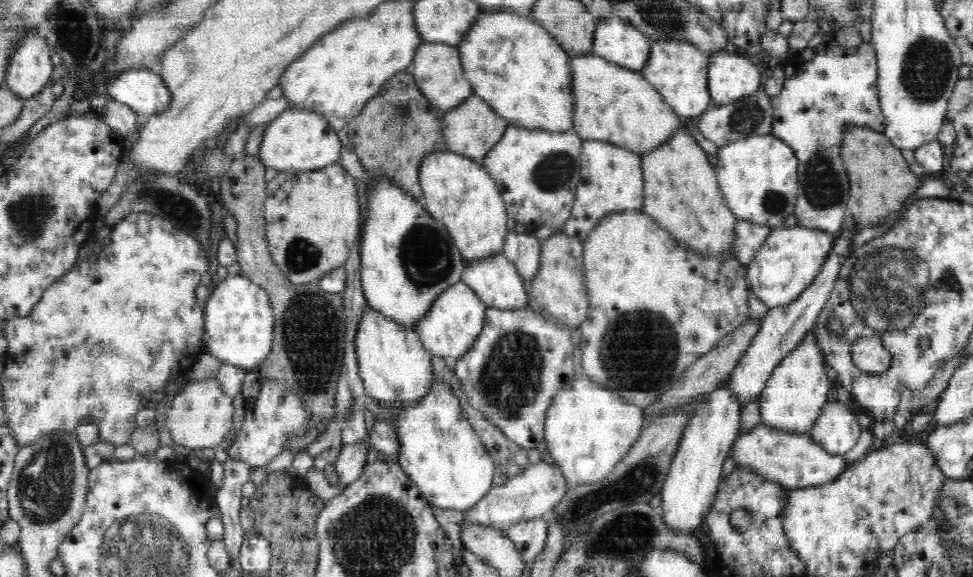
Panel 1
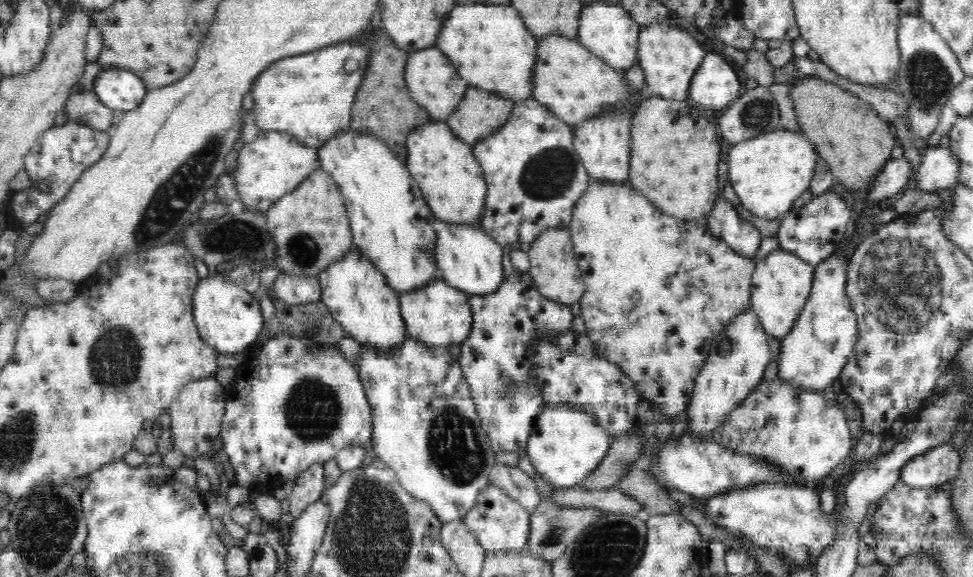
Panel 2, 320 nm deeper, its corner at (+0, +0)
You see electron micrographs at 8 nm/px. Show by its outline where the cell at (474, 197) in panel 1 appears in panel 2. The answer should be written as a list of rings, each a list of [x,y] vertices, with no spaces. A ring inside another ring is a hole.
[[[433,122],[432,124],[424,124],[423,127],[418,127],[408,134],[405,145],[407,148],[405,165],[414,182],[420,187],[422,196],[426,199],[437,223],[478,226],[477,224],[482,222],[487,195],[487,182],[484,180],[480,163],[473,155],[473,148],[454,135],[446,122],[436,122],[436,124]]]

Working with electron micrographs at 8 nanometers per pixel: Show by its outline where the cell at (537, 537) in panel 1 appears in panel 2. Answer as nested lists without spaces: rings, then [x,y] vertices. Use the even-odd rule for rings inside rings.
[[[492,484],[488,485],[475,500],[475,506],[470,508],[461,521],[476,537],[485,554],[494,554],[500,550],[525,550],[530,536],[531,514],[515,500],[512,500],[504,489]]]

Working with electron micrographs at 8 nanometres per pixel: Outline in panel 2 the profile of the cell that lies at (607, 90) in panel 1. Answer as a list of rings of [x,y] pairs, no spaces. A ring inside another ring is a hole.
[[[548,35],[538,40],[540,42],[536,51],[531,98],[547,107],[560,120],[574,127],[575,124],[584,122],[604,110],[612,110],[614,106],[634,106],[634,100],[630,103],[631,90],[622,71],[608,66],[604,60],[592,54],[578,38]]]

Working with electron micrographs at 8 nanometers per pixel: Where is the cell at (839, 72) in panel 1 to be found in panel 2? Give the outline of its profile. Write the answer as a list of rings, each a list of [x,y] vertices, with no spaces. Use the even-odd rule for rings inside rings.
[[[833,186],[822,195],[813,196],[802,208],[792,209],[790,214],[780,218],[776,234],[779,246],[786,252],[794,252],[800,260],[812,265],[817,265],[836,251],[856,216],[848,200],[839,196],[838,190]]]

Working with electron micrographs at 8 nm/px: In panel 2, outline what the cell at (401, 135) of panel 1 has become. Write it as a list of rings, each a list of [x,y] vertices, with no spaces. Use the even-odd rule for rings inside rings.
[[[378,31],[369,42],[372,47],[370,61],[364,73],[362,83],[355,94],[352,108],[351,130],[364,135],[372,135],[382,139],[397,159],[403,163],[407,159],[407,136],[424,124],[432,124],[432,116],[425,111],[416,100],[409,95],[405,83],[405,66],[408,53],[394,44],[393,38],[384,31]]]

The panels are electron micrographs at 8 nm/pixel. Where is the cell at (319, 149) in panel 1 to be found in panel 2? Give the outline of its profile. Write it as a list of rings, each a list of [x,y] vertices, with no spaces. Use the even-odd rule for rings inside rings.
[[[272,130],[245,143],[238,151],[236,171],[232,175],[236,192],[246,208],[264,214],[280,196],[292,192],[311,172],[320,168],[318,148],[304,146],[287,132]]]

